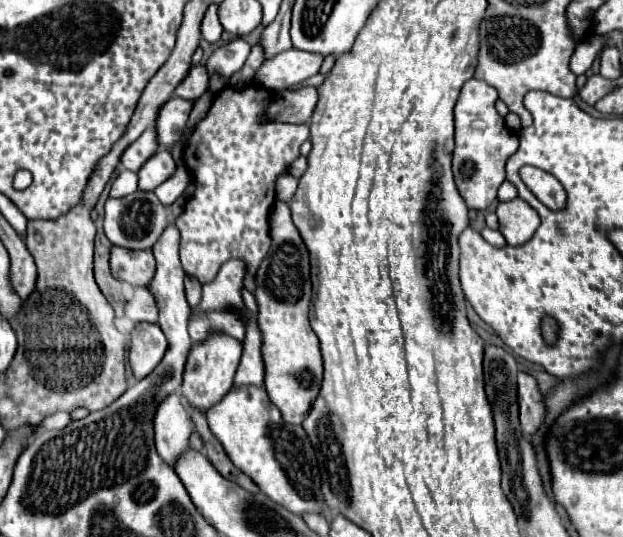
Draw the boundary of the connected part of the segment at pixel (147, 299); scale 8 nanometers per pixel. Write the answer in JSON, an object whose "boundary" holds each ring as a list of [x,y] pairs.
{"boundary":[[[147,287],[135,289],[133,299],[125,303],[125,317],[129,317],[135,323],[139,321],[157,323],[157,303]]]}

